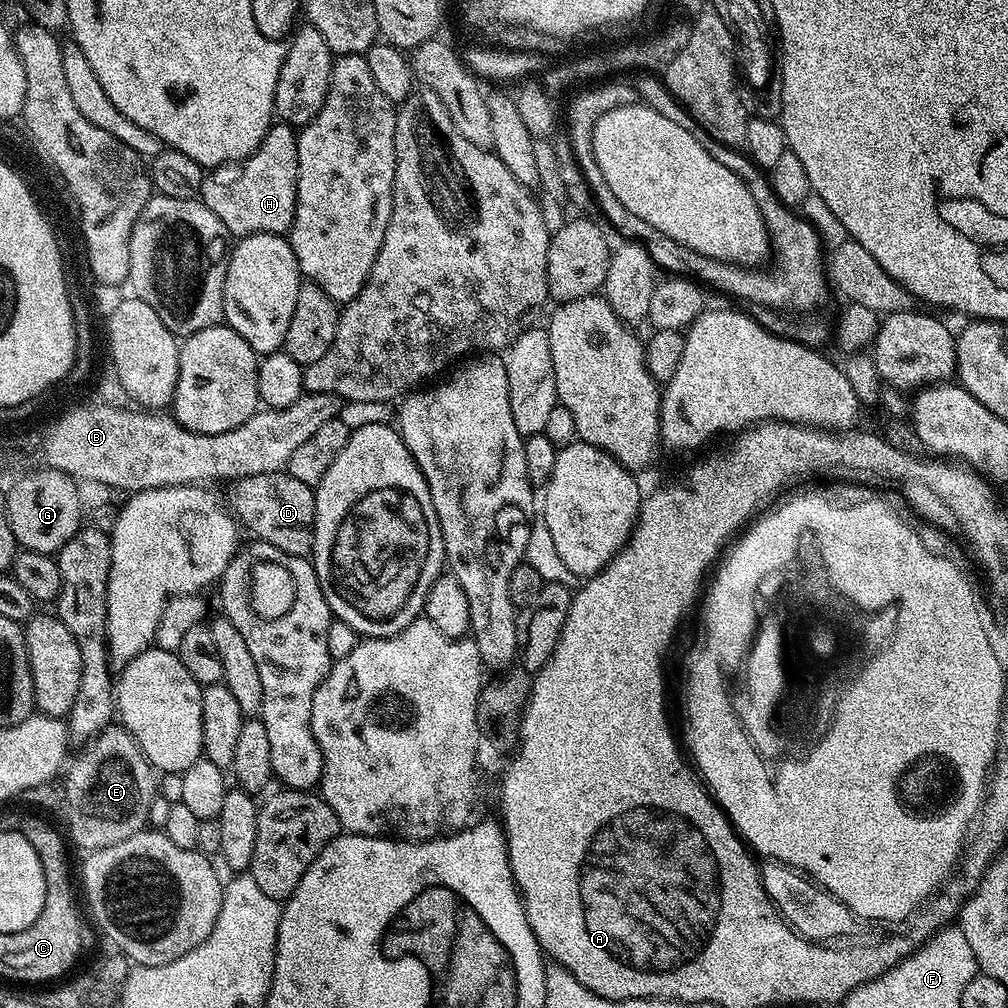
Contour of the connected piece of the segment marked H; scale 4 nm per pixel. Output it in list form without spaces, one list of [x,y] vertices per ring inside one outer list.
[[[283,122],[273,123],[256,151],[246,159],[234,164],[221,164],[218,170],[205,175],[199,199],[218,218],[233,237],[253,236],[256,232],[274,232],[284,234],[291,229],[296,217],[296,187],[298,186],[298,132],[293,125]]]

